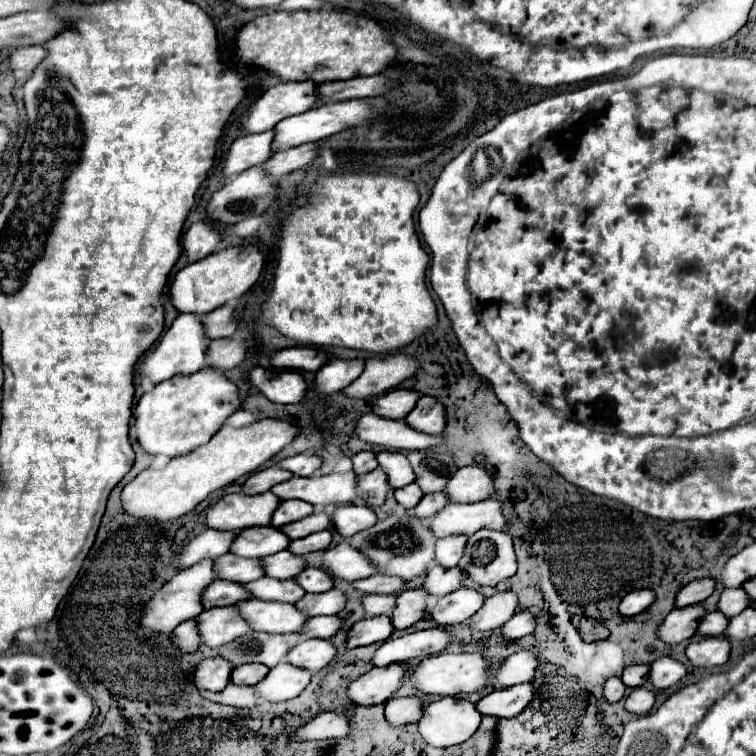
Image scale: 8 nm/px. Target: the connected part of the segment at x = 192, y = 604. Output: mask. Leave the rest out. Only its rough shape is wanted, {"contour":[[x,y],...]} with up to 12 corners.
{"contour":[[212,562],[178,572],[138,624],[170,634],[202,612],[200,594],[216,578]]}

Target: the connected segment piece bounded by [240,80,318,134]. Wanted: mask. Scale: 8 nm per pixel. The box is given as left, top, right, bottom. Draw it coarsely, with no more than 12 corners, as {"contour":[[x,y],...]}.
{"contour":[[280,82],[250,106],[246,134],[318,106],[314,82]]}

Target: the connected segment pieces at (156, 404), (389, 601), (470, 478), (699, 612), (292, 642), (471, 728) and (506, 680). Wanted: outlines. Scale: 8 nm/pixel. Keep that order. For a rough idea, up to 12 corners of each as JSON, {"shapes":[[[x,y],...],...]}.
{"shapes":[[[202,368],[136,404],[140,446],[168,458],[206,444],[240,408]],[[368,594],[362,606],[368,618],[390,616],[396,596]],[[480,466],[460,468],[444,486],[452,504],[490,498],[494,482]],[[700,604],[674,608],[656,634],[668,646],[694,636]],[[250,632],[220,646],[232,666],[274,668],[300,634]],[[446,696],[424,706],[418,732],[430,746],[466,742],[482,714]],[[528,650],[508,656],[496,678],[502,688],[532,682],[536,654]]]}

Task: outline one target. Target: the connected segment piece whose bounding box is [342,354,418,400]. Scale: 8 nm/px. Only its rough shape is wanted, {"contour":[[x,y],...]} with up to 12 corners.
{"contour":[[404,354],[370,358],[342,390],[370,400],[396,388],[418,368]]}

